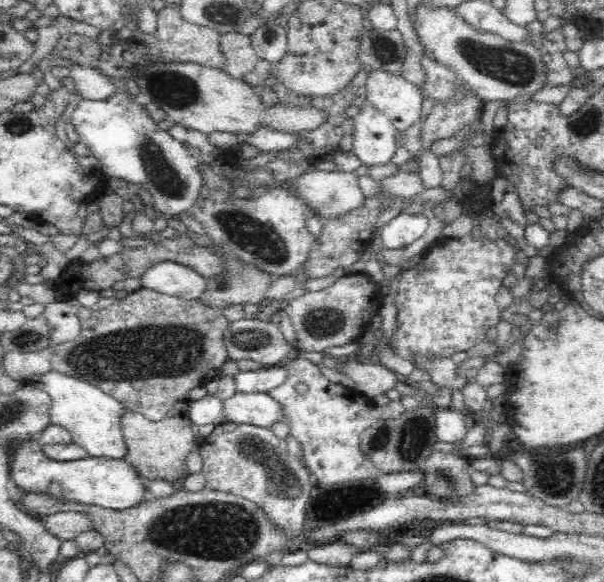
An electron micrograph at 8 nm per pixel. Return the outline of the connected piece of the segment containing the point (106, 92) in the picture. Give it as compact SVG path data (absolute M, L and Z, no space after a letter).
M73 63L69 68L69 76L73 79L75 91L81 98L89 100L105 100L115 94L115 86L101 73L91 66Z

